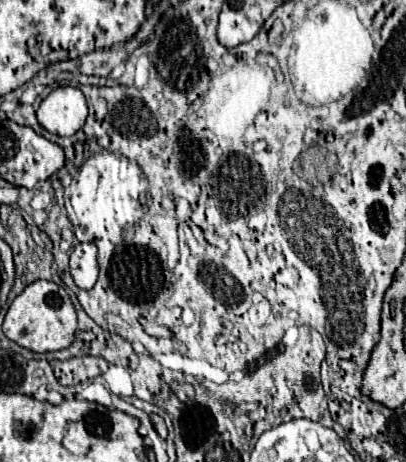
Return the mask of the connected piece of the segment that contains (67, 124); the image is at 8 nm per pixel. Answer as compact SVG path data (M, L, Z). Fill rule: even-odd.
M63 86L53 90L39 106L37 120L51 134L73 136L87 118L85 96L79 88Z

